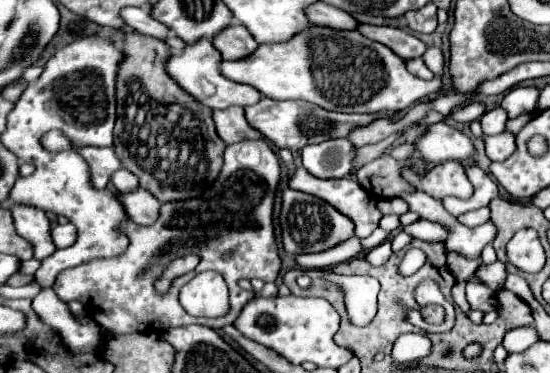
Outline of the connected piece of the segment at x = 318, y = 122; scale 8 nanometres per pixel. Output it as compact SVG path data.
M261 98L257 104L245 108L245 118L251 128L263 134L265 140L273 142L277 148L289 148L291 152L301 150L307 144L319 144L331 138L343 138L349 134L351 128L369 124L375 118L391 118L393 112L387 112L387 116L367 116L367 114L341 114L341 112L329 112L323 110L315 104L303 102L303 100L271 100L271 98Z

